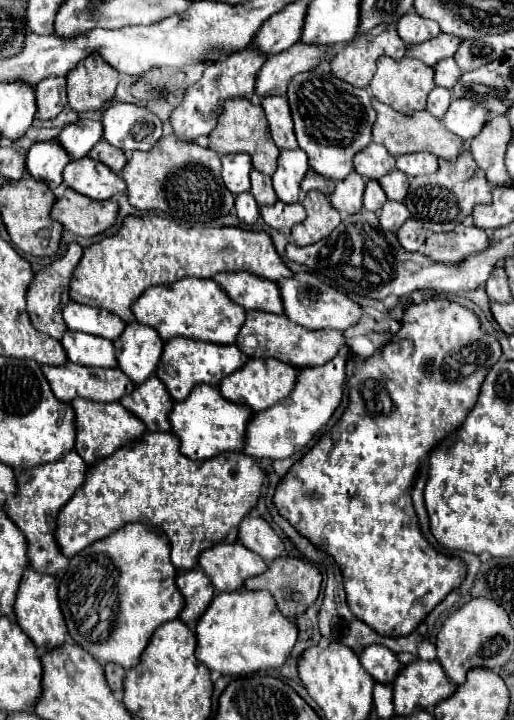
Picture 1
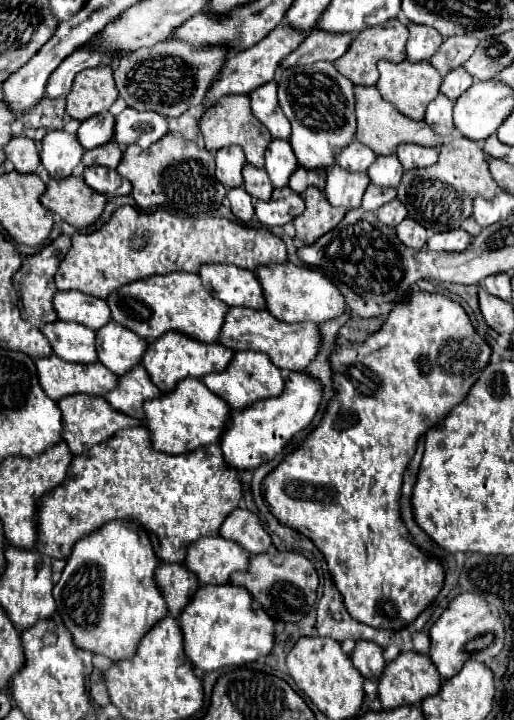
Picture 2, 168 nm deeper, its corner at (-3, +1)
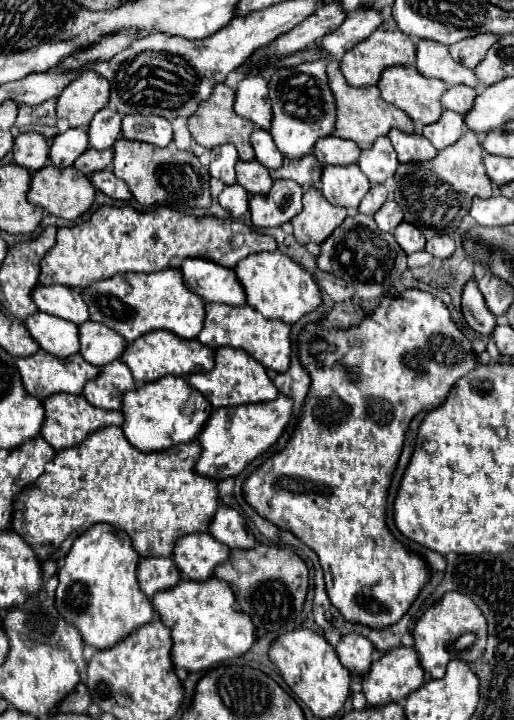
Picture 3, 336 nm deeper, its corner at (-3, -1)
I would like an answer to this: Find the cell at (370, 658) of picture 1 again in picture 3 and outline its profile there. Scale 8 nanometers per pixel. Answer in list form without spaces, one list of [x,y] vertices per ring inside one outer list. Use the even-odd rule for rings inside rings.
[[[358,633],[342,635],[342,639],[336,645],[336,653],[338,653],[340,663],[352,675],[366,675],[366,671],[372,663],[372,651],[374,651],[374,645]]]

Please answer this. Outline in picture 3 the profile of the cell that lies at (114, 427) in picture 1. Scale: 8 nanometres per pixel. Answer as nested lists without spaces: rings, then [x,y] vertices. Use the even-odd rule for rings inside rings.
[[[70,393],[50,395],[48,399],[42,399],[42,407],[44,407],[44,425],[42,425],[40,435],[56,451],[78,445],[82,439],[86,439],[86,435],[90,435],[90,431],[96,431],[98,427],[108,427],[108,425],[120,427],[122,425],[122,413],[120,411],[98,409],[98,407],[90,405],[82,395],[70,395]]]

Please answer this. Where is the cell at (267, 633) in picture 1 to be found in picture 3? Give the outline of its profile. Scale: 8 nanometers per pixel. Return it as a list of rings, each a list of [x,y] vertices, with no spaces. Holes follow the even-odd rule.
[[[216,577],[204,581],[180,581],[176,587],[158,591],[152,605],[160,621],[172,633],[170,659],[176,669],[206,671],[216,663],[244,655],[256,641],[254,625],[240,611],[234,593]]]

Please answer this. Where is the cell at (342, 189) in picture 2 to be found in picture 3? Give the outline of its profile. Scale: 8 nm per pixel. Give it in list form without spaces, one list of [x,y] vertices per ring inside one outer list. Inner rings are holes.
[[[358,163],[346,167],[324,165],[322,169],[322,195],[328,203],[346,209],[358,209],[358,203],[368,193],[370,181],[362,175]]]

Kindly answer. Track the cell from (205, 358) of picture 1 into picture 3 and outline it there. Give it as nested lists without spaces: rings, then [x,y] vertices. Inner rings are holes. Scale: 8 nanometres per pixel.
[[[150,331],[148,335],[138,337],[124,349],[120,357],[120,361],[130,367],[136,385],[158,381],[164,375],[186,377],[190,375],[190,371],[210,371],[210,367],[214,367],[212,359],[214,351],[202,347],[198,339],[178,339],[178,335],[170,335],[170,331]]]

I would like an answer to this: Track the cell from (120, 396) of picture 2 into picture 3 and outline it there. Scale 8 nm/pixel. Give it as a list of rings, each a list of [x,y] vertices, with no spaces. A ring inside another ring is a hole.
[[[114,361],[98,369],[96,379],[84,385],[82,395],[94,407],[120,411],[122,393],[130,389],[134,389],[134,379],[130,375],[130,369],[124,363]]]

